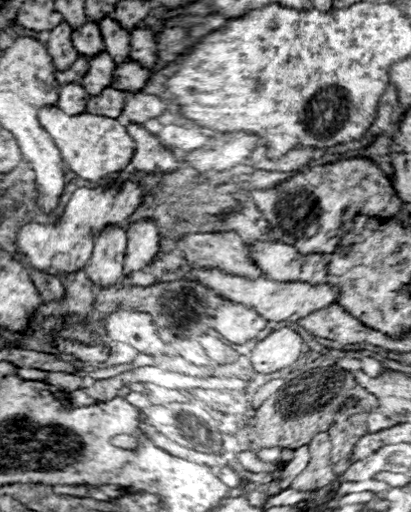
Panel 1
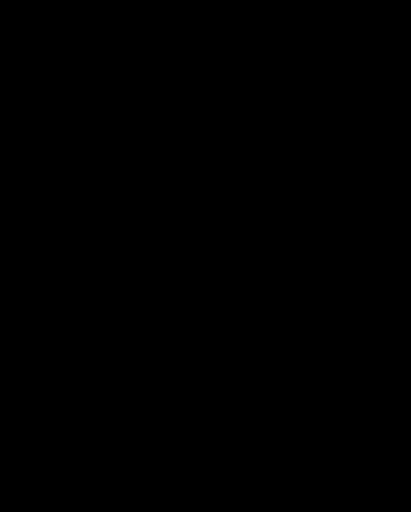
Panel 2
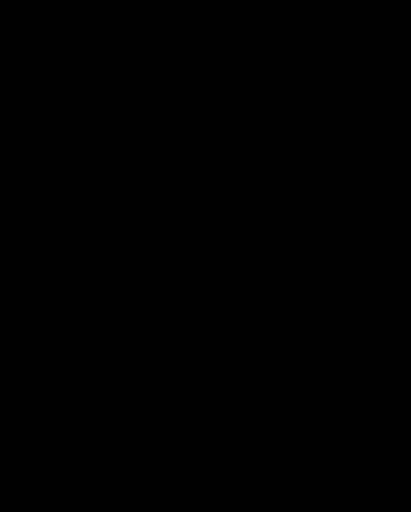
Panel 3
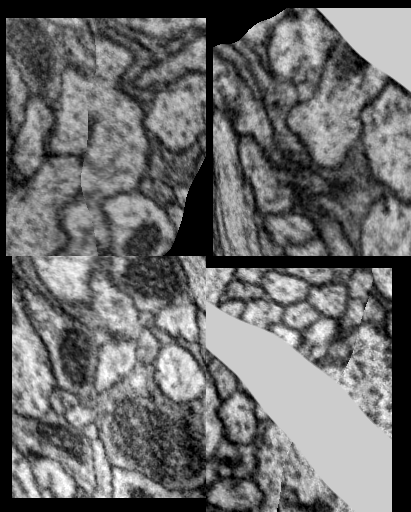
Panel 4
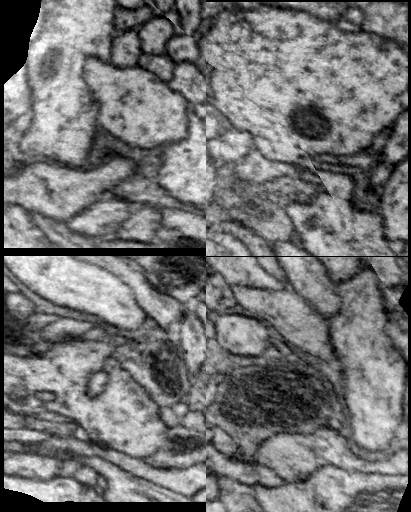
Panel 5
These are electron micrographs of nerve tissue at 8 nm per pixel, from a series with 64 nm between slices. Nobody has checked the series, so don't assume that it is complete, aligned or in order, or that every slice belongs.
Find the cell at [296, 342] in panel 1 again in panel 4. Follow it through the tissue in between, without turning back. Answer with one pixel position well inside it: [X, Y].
[175, 370]

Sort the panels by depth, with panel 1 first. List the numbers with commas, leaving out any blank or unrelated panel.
1, 5, 4

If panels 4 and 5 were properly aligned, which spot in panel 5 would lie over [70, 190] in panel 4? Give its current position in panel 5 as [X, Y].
[375, 311]

